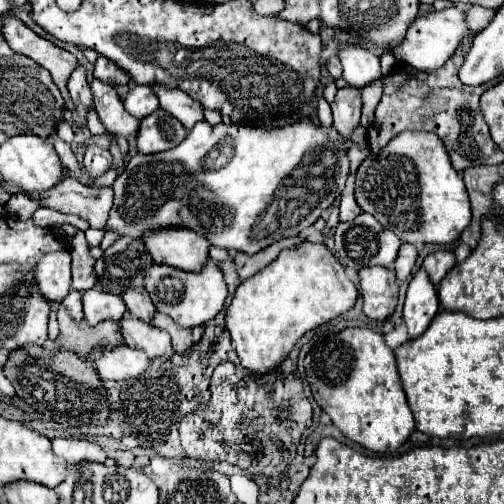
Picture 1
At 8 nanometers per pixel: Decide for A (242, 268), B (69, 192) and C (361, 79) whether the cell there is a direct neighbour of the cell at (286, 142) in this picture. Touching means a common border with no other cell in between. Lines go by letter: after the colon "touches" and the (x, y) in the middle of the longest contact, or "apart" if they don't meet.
A: touches (267, 245)
B: touches (111, 206)
C: apart

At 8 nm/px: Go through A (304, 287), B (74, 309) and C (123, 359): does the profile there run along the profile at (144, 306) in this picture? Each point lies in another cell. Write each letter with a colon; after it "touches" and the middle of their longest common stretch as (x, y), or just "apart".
A: apart
B: apart
C: apart

